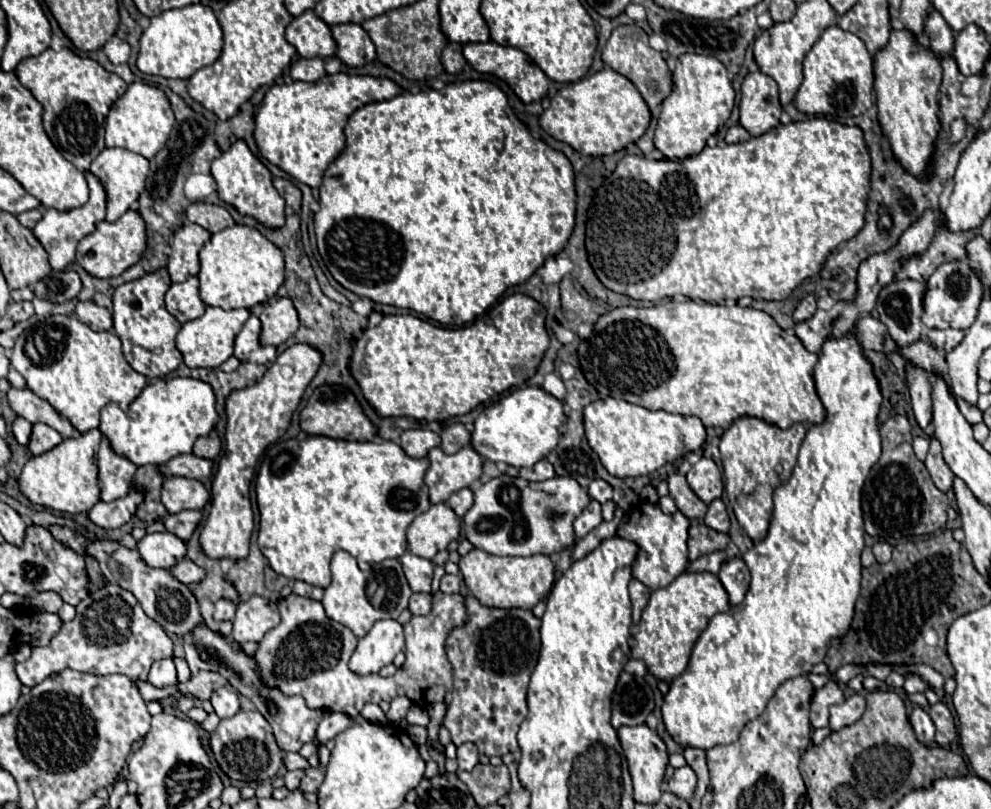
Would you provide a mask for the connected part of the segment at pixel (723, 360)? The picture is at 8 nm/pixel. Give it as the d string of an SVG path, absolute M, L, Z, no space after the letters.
M687 300L687 302L667 302L667 304L659 304L653 308L615 308L607 314L603 314L595 326L593 326L593 334L587 340L581 340L579 348L577 348L577 356L579 356L579 364L581 364L581 372L585 376L585 380L599 390L601 396L613 396L613 398L623 398L625 402L643 406L647 410L665 410L665 412L675 412L681 416L697 416L705 428L709 426L721 426L727 428L735 418L739 416L757 416L763 418L779 428L789 428L795 422L807 422L807 424L819 424L825 418L825 408L817 396L815 390L815 382L811 380L813 376L813 368L817 364L817 354L811 354L805 350L805 346L801 344L801 340L795 334L787 334L785 330L781 330L777 326L777 322L761 310L755 308L741 308L741 306L717 306L717 304L707 304L707 302L695 302L695 300Z

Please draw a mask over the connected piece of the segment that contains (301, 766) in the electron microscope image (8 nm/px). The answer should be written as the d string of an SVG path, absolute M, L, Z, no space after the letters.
M289 752L289 754L285 754L285 766L287 766L287 770L307 770L309 762L303 756Z

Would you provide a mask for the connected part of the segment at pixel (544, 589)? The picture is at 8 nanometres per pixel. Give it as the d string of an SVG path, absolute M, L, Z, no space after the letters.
M473 548L459 562L461 574L469 592L485 606L491 608L525 608L531 610L537 602L545 600L553 582L555 582L555 566L549 556L537 554L529 558L503 558L493 556L485 550Z

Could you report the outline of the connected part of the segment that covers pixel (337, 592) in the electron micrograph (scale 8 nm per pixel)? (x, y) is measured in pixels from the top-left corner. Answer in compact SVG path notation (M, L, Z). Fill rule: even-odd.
M337 552L331 558L331 572L333 580L329 588L325 588L325 596L321 600L327 616L343 626L347 626L355 636L365 636L377 620L393 618L397 620L399 614L407 608L411 598L411 588L405 580L399 560L385 560L379 564L379 578L369 580L357 566L357 560L349 552Z

